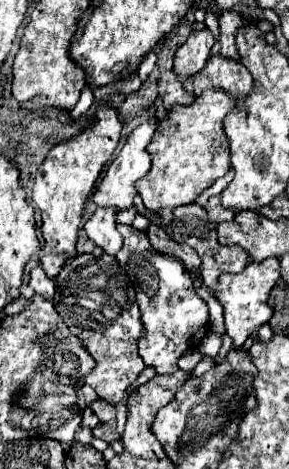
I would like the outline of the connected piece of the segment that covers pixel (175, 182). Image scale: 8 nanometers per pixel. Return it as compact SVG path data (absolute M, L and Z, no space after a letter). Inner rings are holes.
M206 89L188 107L172 107L170 115L160 121L148 151L152 155L150 173L136 183L144 207L158 213L160 209L176 209L192 203L220 175L230 171L230 147L224 133L224 117L238 107L238 99L224 89Z

